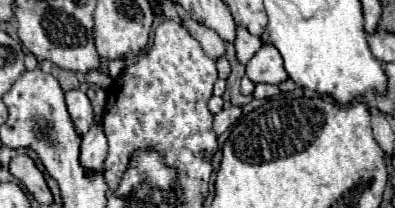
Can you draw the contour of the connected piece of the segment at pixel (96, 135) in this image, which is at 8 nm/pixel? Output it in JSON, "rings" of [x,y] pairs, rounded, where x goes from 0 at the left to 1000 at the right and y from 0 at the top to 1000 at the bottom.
{"rings":[[[233,591],[223,639],[208,649],[203,784],[223,822],[258,813],[268,736],[273,736],[273,688],[268,688],[268,649],[263,649],[263,620],[258,620],[258,591]]]}

